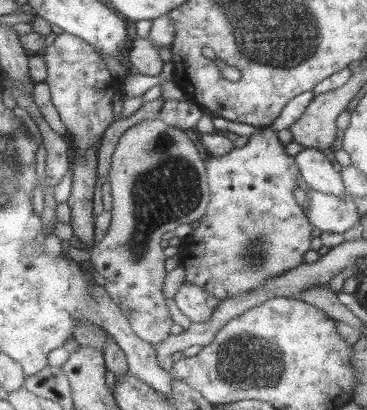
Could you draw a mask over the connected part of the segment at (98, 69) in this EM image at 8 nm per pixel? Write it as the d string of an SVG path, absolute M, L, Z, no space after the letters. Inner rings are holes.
M65 32L48 47L43 54L49 76L54 102L60 110L63 122L67 125L73 145L74 178L69 205L73 208L74 218L72 226L79 239L86 245L86 249L93 249L97 243L97 216L95 215L95 189L100 179L100 149L105 134L116 123L115 105L113 99L117 93L123 93L123 81L119 80L109 69L105 59L95 51L96 47Z

